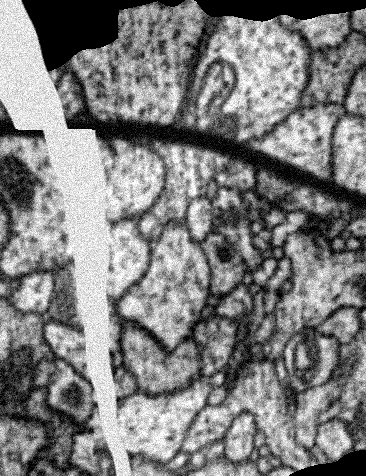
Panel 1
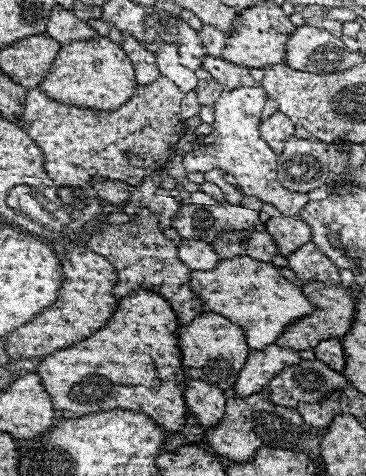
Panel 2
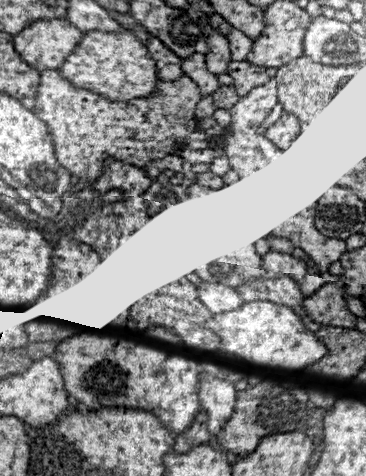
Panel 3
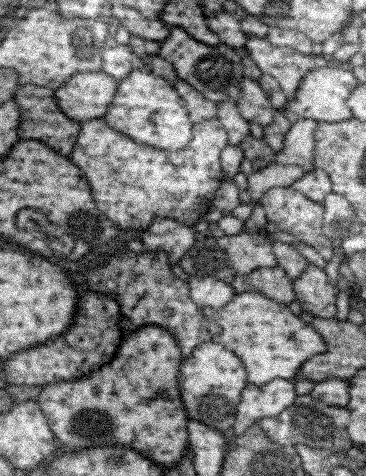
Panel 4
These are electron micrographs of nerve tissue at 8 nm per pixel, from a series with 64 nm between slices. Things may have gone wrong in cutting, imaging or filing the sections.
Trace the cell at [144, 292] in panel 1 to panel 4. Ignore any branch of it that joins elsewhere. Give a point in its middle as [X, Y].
[273, 342]

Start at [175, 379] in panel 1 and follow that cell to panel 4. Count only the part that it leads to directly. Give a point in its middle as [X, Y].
[350, 350]

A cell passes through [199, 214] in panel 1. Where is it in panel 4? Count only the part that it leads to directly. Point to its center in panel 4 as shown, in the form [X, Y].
[206, 292]

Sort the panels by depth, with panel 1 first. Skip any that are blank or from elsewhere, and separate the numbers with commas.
1, 2, 3, 4

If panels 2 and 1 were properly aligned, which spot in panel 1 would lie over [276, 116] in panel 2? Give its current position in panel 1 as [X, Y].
[353, 322]

